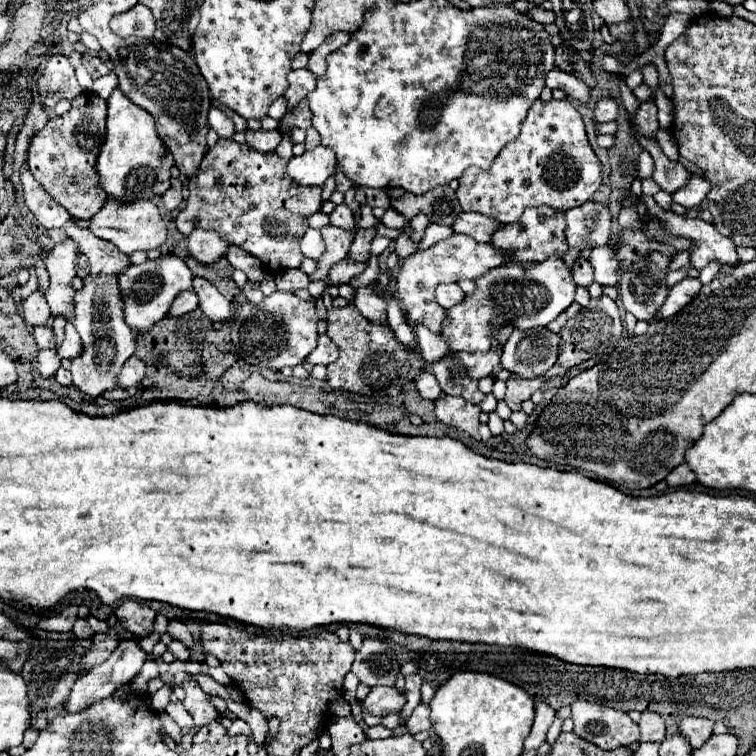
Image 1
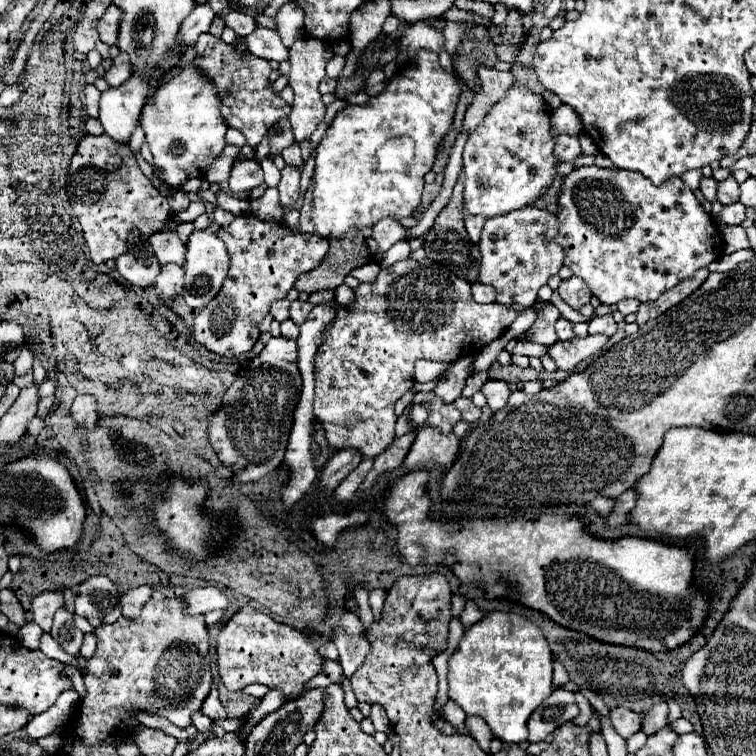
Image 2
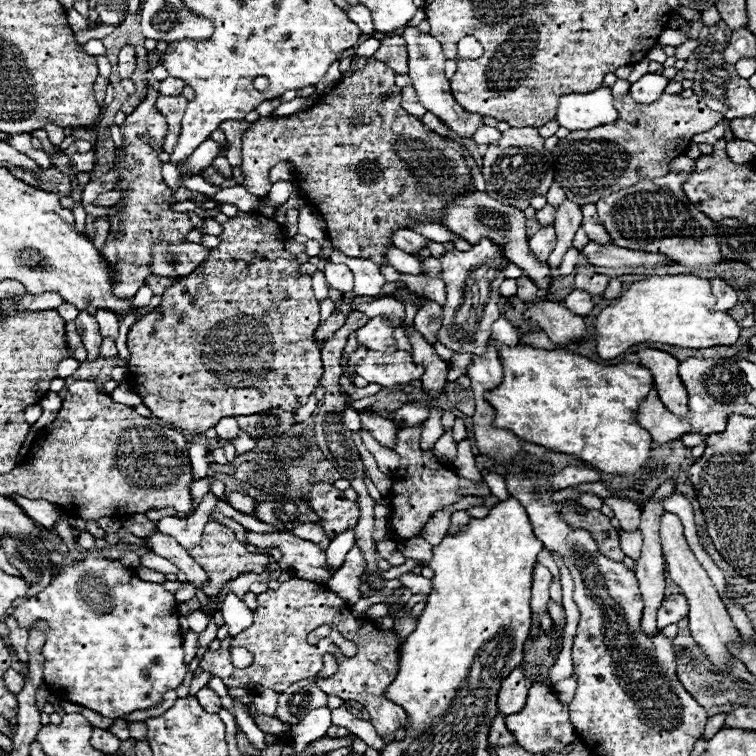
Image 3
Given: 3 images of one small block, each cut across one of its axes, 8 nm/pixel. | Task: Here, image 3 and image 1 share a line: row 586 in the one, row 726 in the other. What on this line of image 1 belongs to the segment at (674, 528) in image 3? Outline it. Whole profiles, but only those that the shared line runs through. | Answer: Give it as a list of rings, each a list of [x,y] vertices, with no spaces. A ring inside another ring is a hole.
[[[682,718],[680,720],[680,734],[690,740],[692,748],[704,746],[706,740],[714,732],[714,722],[704,718]]]

